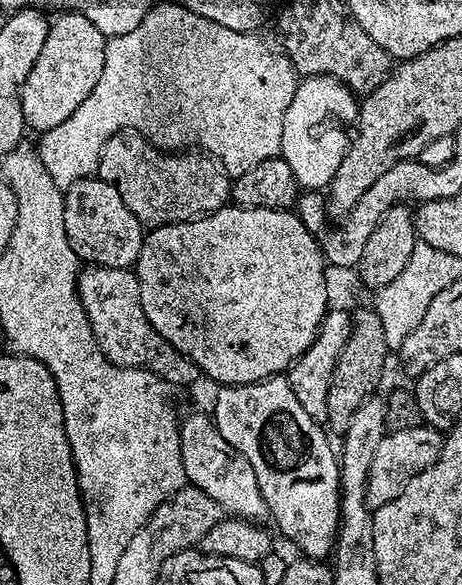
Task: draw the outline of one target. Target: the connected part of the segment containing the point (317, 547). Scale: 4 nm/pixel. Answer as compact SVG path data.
M286 377L263 378L240 386L220 385L216 390L215 428L253 468L268 515L275 517L280 532L299 552L308 558L326 559L340 529L340 463L327 443L328 431L301 408Z

